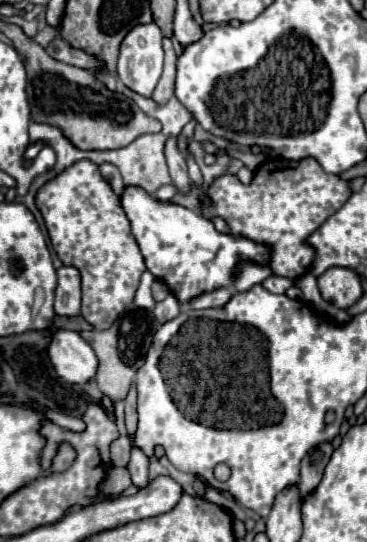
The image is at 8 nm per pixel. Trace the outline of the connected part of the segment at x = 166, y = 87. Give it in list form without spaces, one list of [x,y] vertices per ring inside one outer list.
[[[163,37],[163,49],[165,49],[165,69],[163,75],[153,91],[153,99],[157,103],[165,103],[169,97],[173,97],[173,77],[175,77],[175,49],[169,37]]]

